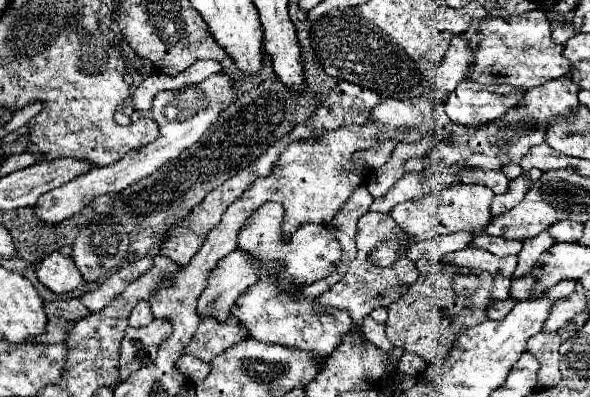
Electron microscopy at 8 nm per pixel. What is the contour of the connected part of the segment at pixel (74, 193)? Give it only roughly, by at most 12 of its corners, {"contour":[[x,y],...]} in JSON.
{"contour":[[226,74],[158,92],[160,136],[112,166],[42,194],[38,218],[62,222],[96,196],[178,158],[236,96]]}

